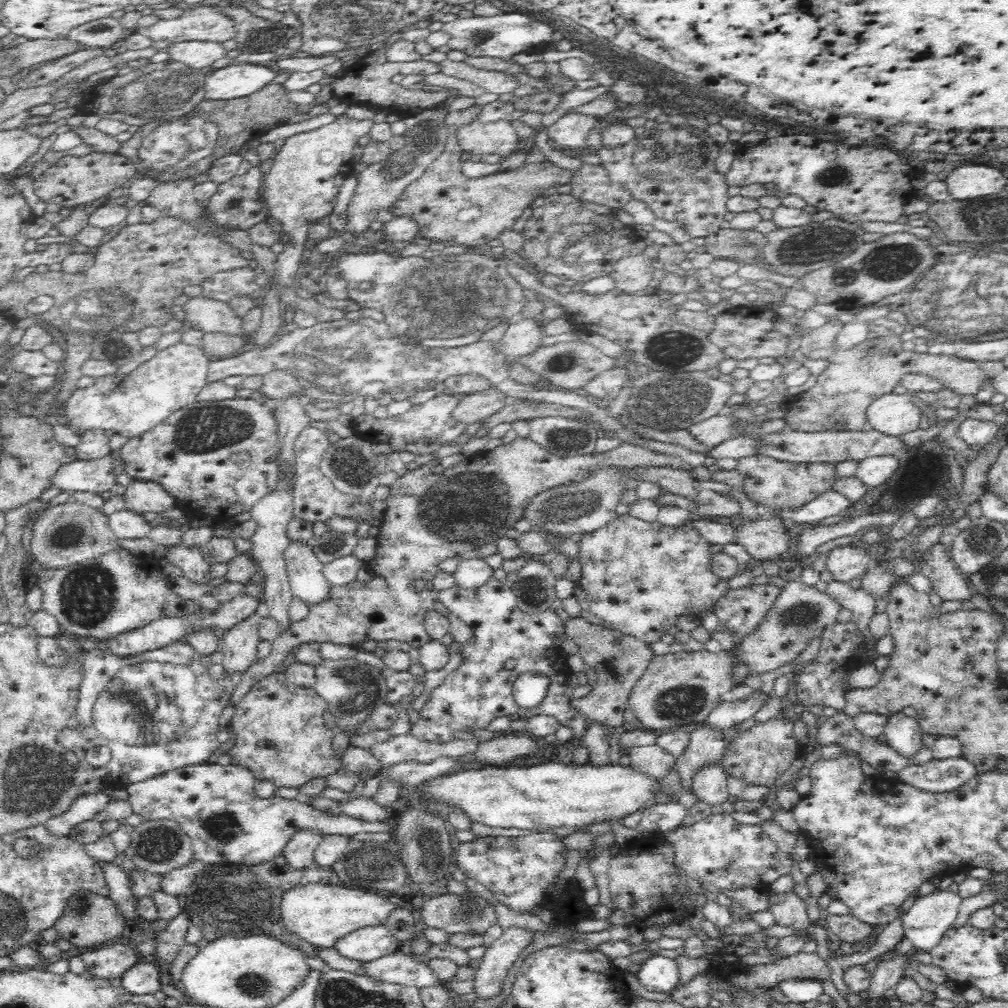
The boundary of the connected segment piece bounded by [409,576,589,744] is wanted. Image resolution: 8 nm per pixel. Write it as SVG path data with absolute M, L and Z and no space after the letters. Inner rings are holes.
M490 577L482 586L468 589L468 587L452 586L452 588L436 592L436 598L448 611L452 611L458 619L463 620L472 628L473 639L459 646L462 654L461 663L445 677L439 686L431 691L431 694L422 710L419 712L418 722L409 731L410 736L417 740L444 744L453 738L453 733L465 731L465 729L484 729L488 724L500 717L518 716L520 719L530 720L534 716L544 714L556 718L562 726L568 726L574 733L574 739L582 739L589 726L586 716L583 716L572 707L572 689L568 686L570 674L566 674L566 662L560 654L560 650L554 646L554 638L564 632L564 622L554 612L556 605L550 606L544 612L530 614L518 608L517 598L513 590L504 581ZM538 671L550 678L550 685L546 692L546 698L536 708L519 708L514 701L512 687L517 676L523 672Z

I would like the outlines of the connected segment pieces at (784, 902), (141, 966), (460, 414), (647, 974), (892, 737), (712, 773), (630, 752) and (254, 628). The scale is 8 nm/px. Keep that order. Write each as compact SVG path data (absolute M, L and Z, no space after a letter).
M794 891L769 894L769 908L778 926L795 928L798 933L809 933L812 923L806 914L804 899L798 897Z
M154 960L136 963L121 976L121 988L134 995L152 994L161 990L160 985L167 979L166 972Z
M488 388L472 395L462 396L455 410L452 410L452 418L466 424L474 424L496 414L507 402L508 397L503 392Z
M653 955L644 961L636 976L650 992L670 993L679 984L678 964L662 955Z
M902 712L888 716L883 733L888 740L887 746L908 760L923 746L924 734L919 723L912 717L902 715Z
M715 763L696 772L692 778L692 791L698 801L706 802L710 806L728 801L727 778L723 767Z
M657 745L636 746L623 752L630 758L630 767L634 771L658 780L664 779L669 774L677 760Z
M254 612L246 620L242 620L221 633L220 650L224 654L223 667L225 675L233 672L246 672L246 668L257 660L256 650L261 641L259 624L261 616Z

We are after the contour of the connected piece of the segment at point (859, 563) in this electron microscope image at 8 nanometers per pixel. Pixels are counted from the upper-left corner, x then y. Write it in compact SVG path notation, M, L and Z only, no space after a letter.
M840 546L832 548L827 554L827 569L832 578L840 582L849 582L853 578L862 578L870 568L872 559L862 547Z

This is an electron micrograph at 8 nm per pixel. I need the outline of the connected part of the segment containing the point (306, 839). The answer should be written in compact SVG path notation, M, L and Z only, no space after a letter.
M298 830L286 844L284 857L288 865L296 870L312 867L315 864L316 848L321 844L323 835L311 830Z

